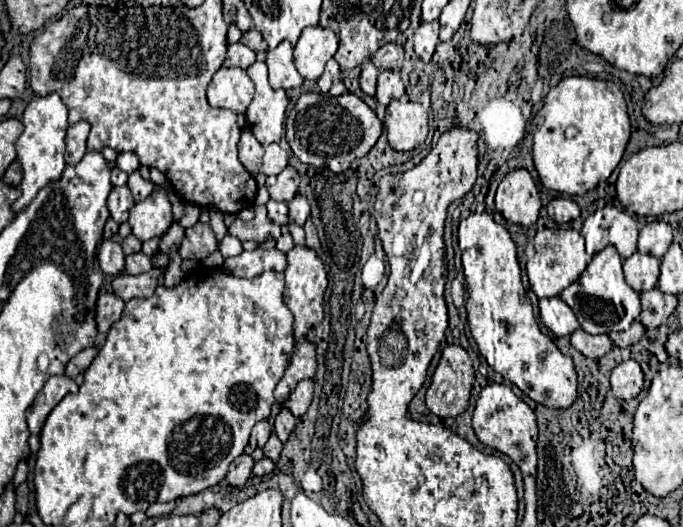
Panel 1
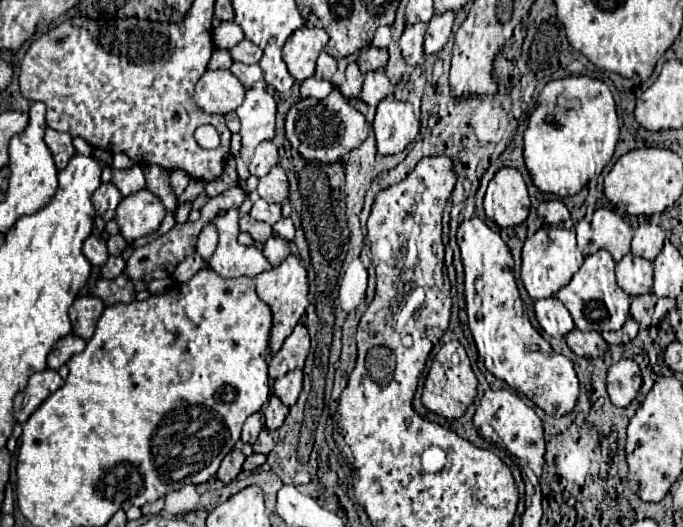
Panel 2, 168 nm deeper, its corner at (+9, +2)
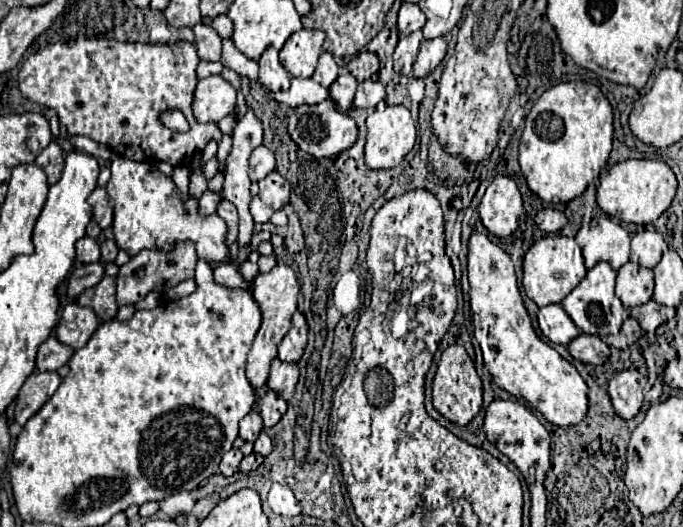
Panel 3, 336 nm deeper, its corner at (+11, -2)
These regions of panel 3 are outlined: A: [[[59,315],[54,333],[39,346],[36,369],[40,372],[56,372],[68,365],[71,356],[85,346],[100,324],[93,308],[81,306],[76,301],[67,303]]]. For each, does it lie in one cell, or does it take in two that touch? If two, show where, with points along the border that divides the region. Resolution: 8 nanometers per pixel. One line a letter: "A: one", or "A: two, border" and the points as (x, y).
A: two, border (53, 333), (59, 340), (70, 345), (75, 350)

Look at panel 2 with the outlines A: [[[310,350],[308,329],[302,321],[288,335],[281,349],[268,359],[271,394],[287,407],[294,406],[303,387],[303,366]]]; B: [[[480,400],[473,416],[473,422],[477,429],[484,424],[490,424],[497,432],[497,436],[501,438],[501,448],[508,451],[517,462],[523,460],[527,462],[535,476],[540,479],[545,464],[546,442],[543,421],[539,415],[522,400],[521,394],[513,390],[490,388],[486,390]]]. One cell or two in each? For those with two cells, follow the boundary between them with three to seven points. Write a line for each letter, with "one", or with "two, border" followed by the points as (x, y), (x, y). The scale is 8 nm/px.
A: two, border (301, 369), (291, 369), (271, 382)
B: one

